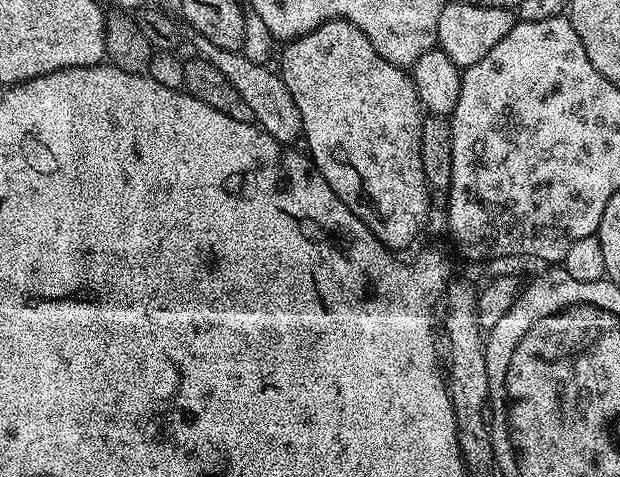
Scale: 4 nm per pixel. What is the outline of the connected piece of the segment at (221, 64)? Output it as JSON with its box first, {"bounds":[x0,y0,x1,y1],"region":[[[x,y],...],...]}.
{"bounds":[206,44,302,145],"region":[[[208,44],[206,50],[208,51],[206,52],[208,61],[221,72],[226,78],[226,82],[230,82],[230,86],[234,86],[234,90],[238,90],[238,94],[248,103],[250,110],[254,110],[255,123],[271,134],[280,144],[291,145],[296,142],[292,140],[301,139],[302,129],[298,106],[294,106],[294,98],[290,98],[283,80],[273,69],[271,72],[270,69],[255,64],[250,57],[244,56],[243,51],[222,50],[213,44]]]}

